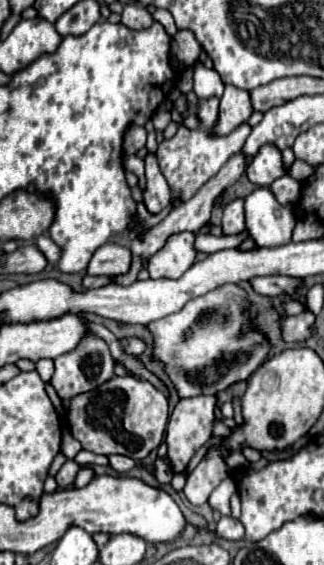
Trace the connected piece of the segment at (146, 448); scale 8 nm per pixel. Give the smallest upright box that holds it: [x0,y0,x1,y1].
[67,377,169,461]

